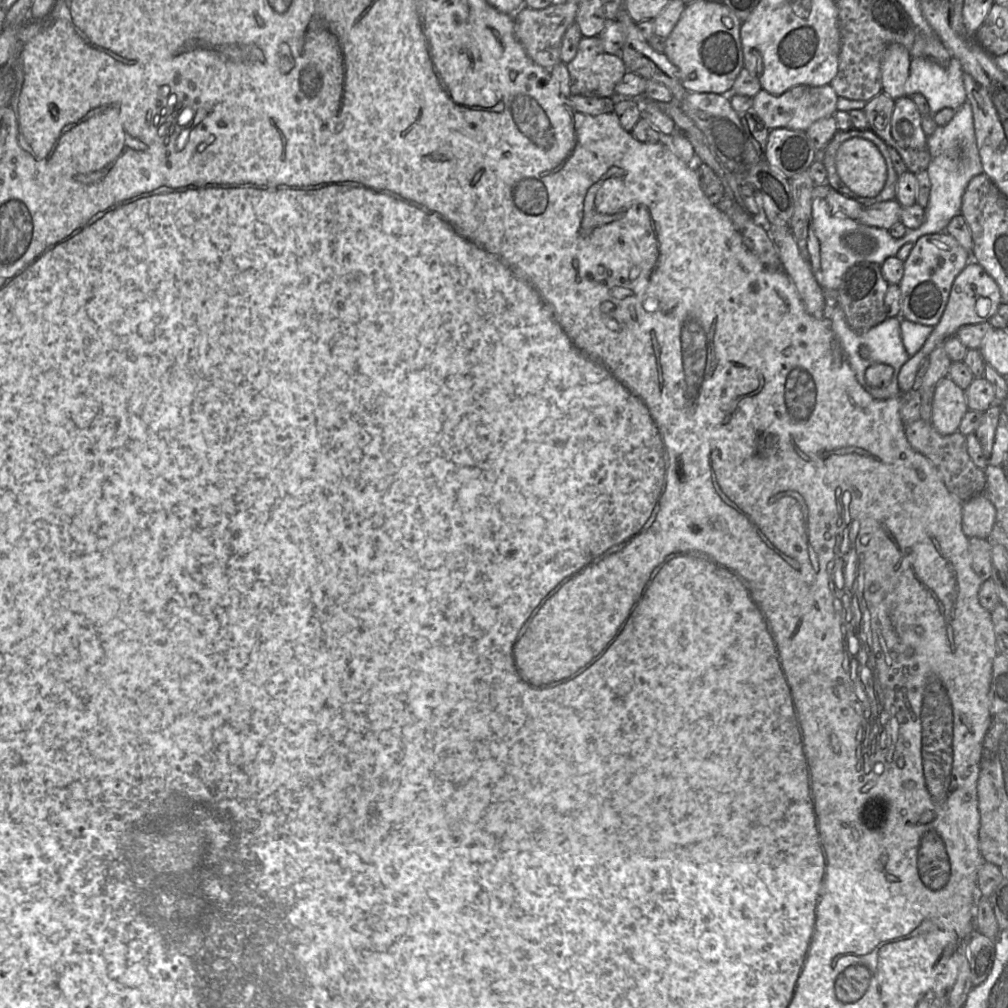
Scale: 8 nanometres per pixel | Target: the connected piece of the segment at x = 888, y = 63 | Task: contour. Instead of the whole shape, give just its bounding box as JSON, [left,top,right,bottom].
[881,44,911,100]

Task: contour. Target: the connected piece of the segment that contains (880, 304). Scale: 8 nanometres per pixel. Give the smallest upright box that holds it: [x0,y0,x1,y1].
[836,261,888,334]

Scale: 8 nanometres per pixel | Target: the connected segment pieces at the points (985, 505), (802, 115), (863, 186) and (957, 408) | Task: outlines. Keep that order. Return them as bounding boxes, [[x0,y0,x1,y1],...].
[[962,492,996,538],[751,84,838,131],[835,137,887,197],[932,377,968,435]]

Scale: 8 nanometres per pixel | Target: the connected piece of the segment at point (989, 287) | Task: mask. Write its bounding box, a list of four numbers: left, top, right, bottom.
[898,259,1001,393]

